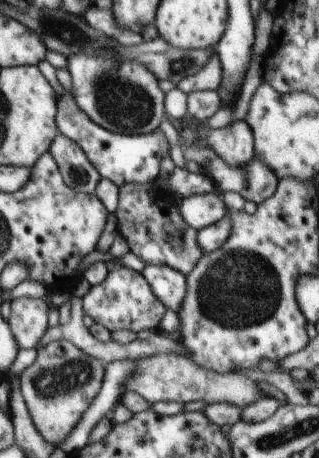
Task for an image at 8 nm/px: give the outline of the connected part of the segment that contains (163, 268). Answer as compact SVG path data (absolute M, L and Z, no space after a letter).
M147 265L141 276L167 309L179 313L187 292L185 275L167 265Z

